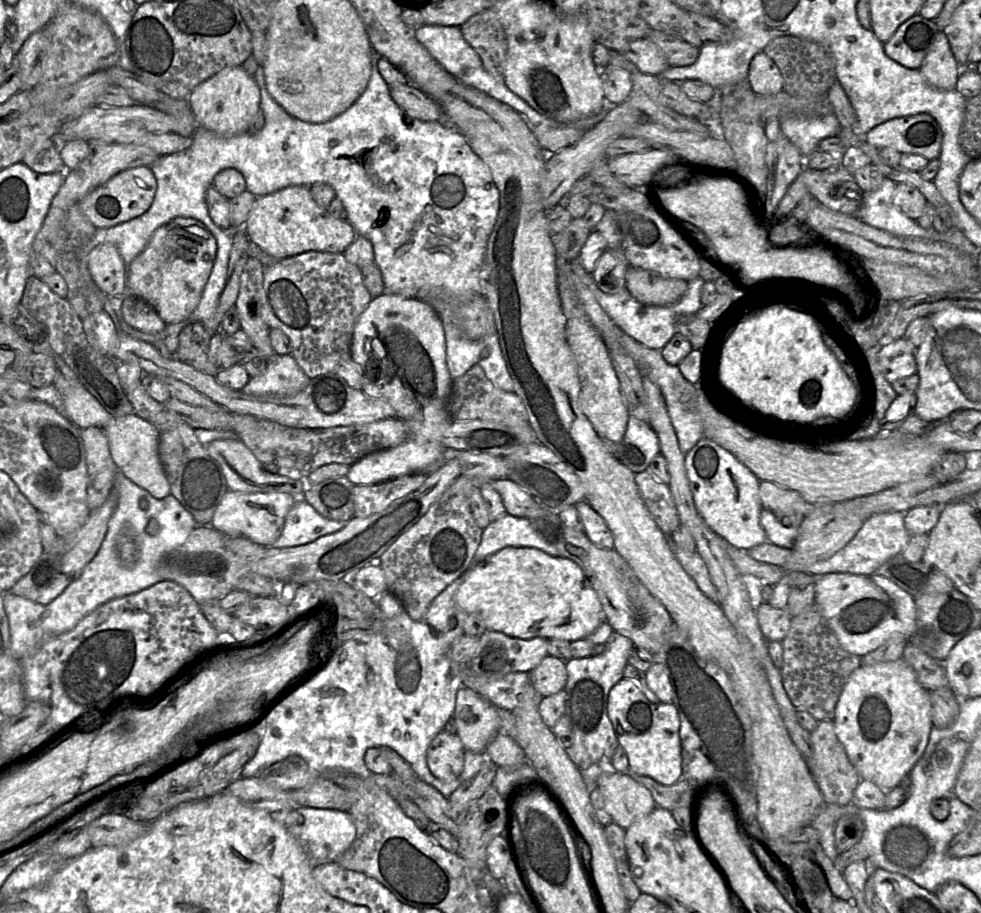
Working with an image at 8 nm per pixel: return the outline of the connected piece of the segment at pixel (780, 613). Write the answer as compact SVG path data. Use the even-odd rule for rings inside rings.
M762 602L757 607L756 614L760 630L768 642L782 641L785 638L792 619L785 608L777 609L769 603Z

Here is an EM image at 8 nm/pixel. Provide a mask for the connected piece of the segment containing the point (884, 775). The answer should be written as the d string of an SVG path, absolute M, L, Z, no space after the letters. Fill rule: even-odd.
M903 658L870 666L861 664L849 677L835 708L836 735L862 780L869 780L884 791L900 785L902 778L923 755L933 727L930 691L918 682L913 669Z

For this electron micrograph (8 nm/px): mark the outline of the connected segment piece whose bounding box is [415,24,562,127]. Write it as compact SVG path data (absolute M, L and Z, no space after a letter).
M424 24L415 30L416 39L428 50L431 56L451 75L462 83L477 88L489 96L511 106L520 112L530 125L562 125L540 114L505 84L502 77L495 77L486 71L477 52L465 41L460 27Z

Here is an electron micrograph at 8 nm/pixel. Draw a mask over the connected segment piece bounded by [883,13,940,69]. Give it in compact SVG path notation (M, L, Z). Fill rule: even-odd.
M917 13L903 22L883 44L884 52L909 69L919 69L939 31L934 20Z

